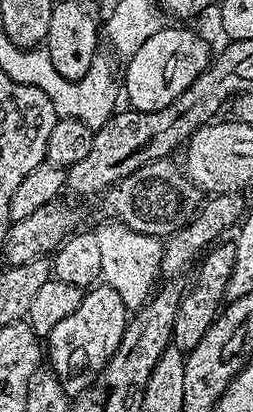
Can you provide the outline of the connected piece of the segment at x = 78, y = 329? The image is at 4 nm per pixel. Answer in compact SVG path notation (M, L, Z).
M96 285L84 294L81 305L77 305L77 313L65 317L65 321L57 321L49 336L49 367L63 383L68 396L82 395L103 372L107 359L113 357L117 345L121 345L128 318L129 309L125 301L121 301L117 289Z

